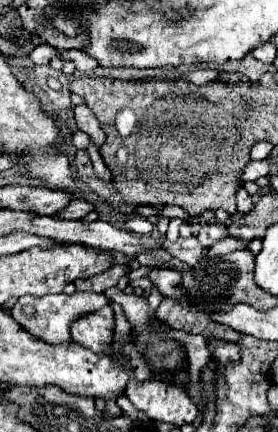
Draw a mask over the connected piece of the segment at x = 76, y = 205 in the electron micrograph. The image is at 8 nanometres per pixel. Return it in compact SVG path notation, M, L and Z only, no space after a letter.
M72 198L72 202L66 206L66 210L62 210L58 216L66 218L66 220L82 220L92 210L94 210L94 202L84 200L84 198Z

